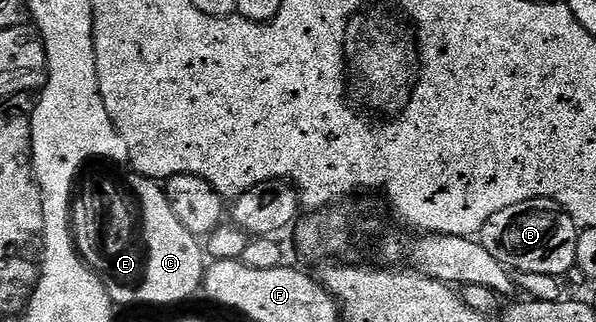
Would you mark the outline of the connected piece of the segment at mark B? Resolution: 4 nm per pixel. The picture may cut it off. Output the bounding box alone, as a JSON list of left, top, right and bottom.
[480,198,580,278]

